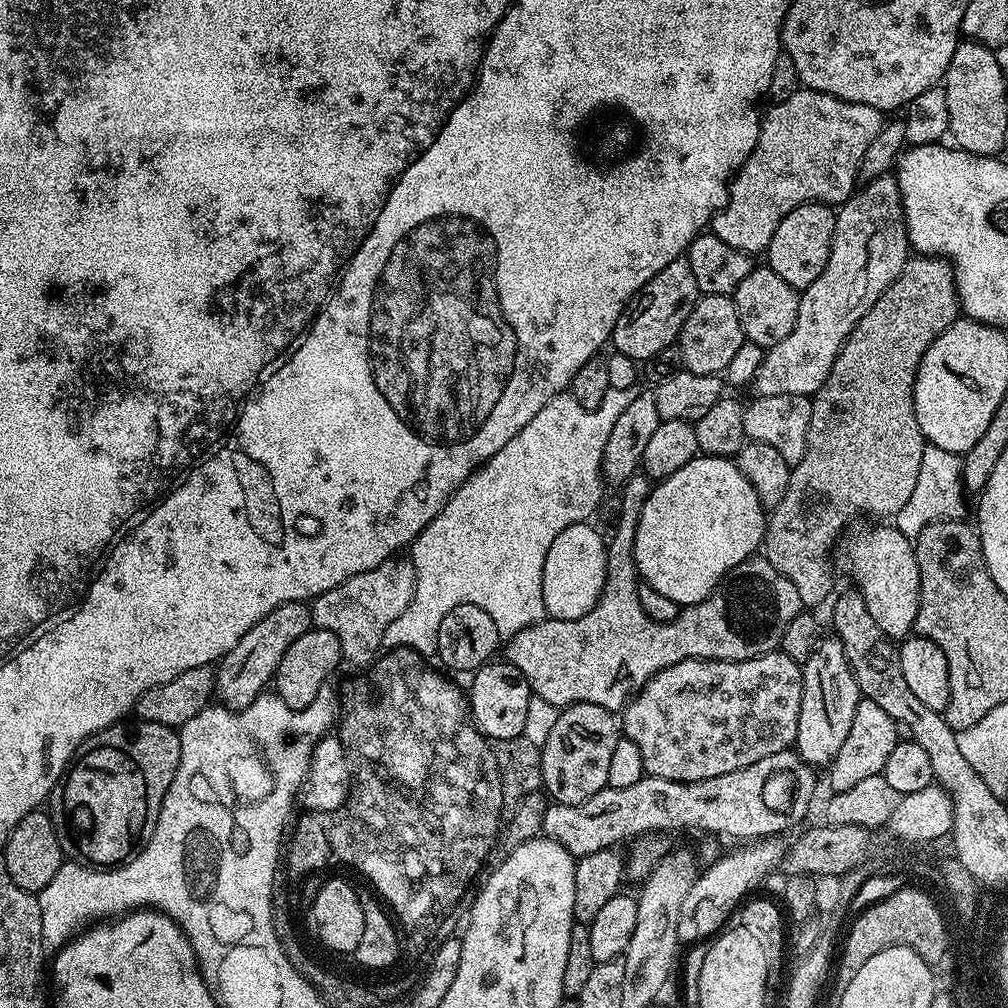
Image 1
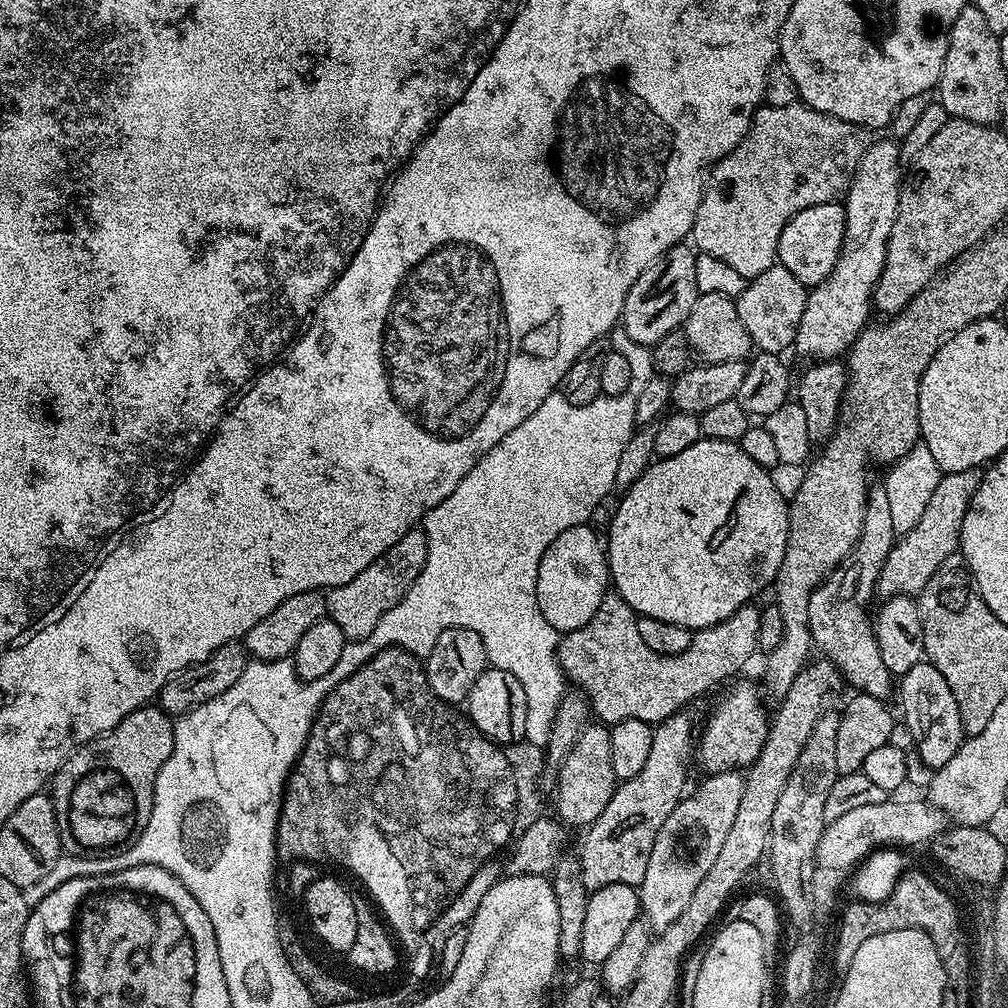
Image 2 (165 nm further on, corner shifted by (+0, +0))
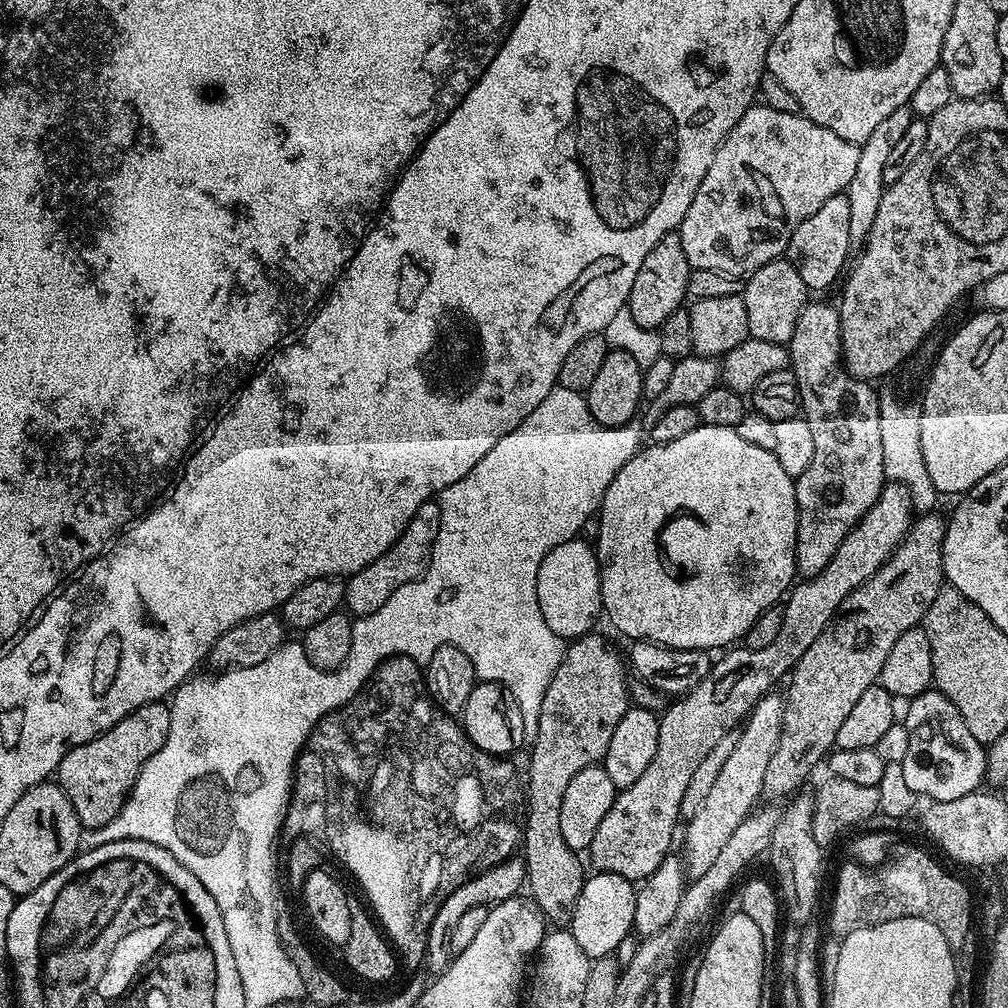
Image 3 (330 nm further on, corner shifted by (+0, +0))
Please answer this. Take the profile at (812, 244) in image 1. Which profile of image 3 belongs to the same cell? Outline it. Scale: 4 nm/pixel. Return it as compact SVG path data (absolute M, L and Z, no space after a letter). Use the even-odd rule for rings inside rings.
M841 194L828 199L815 214L810 214L810 218L806 218L806 222L796 227L788 243L786 258L794 266L794 270L798 270L802 282L806 282L806 286L813 293L820 294L823 293L820 292L823 288L830 287L839 276L841 279L849 263L848 252L852 251L850 202L847 195Z

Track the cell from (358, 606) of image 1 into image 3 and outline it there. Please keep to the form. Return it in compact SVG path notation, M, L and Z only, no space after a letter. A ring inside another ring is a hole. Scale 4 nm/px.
M430 499L422 506L418 506L418 514L414 514L414 518L410 518L406 530L402 530L402 534L394 542L394 546L390 546L390 550L386 550L386 554L382 554L382 558L370 562L370 566L347 577L344 586L343 607L353 617L369 616L387 602L390 594L394 594L394 590L398 590L398 586L406 586L406 582L420 579L428 569L434 538L439 529L440 505L435 499Z

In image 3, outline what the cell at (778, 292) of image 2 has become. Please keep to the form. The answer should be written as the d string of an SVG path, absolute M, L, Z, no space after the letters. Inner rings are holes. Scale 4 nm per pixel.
M787 258L771 260L757 268L744 280L744 305L746 306L746 322L751 339L762 342L778 342L787 345L794 334L794 326L798 323L798 314L802 314L810 299L810 289L798 275L798 270Z

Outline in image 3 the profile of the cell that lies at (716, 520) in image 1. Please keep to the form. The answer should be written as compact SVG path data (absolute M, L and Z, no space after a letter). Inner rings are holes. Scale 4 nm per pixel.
M701 424L700 427L690 430L690 434L685 434L683 438L677 438L675 442L666 442L665 444L649 443L647 446L641 447L640 451L633 454L630 458L630 462L626 462L626 466L622 466L622 470L618 470L618 474L614 474L614 482L610 482L610 486L602 498L598 515L601 520L601 533L598 534L598 538L594 541L594 547L596 550L596 561L600 563L600 602L602 612L606 620L608 616L609 622L622 635L628 636L627 639L629 641L649 640L667 648L698 648L701 650L713 650L712 648L720 648L719 650L727 649L729 646L743 641L744 635L750 630L750 626L754 626L754 622L758 622L758 614L762 614L767 608L777 607L785 599L786 593L793 587L794 581L798 576L796 571L796 531L798 530L796 481L790 474L786 474L786 470L782 470L782 466L779 464L778 458L774 453L770 450L761 450L759 446L753 446L752 443L744 441L742 434L738 434L734 428Z

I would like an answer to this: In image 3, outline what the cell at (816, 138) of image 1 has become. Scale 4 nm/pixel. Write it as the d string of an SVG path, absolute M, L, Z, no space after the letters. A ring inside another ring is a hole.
M763 106L748 108L718 146L714 162L710 162L710 170L706 170L706 178L702 178L698 194L694 194L694 202L690 202L690 210L686 210L686 218L680 223L678 231L689 269L705 268L740 276L755 272L766 262L781 259L796 227L828 199L848 189L858 167L859 153L857 145L838 138L834 130L818 126L818 122L800 112L786 114Z

